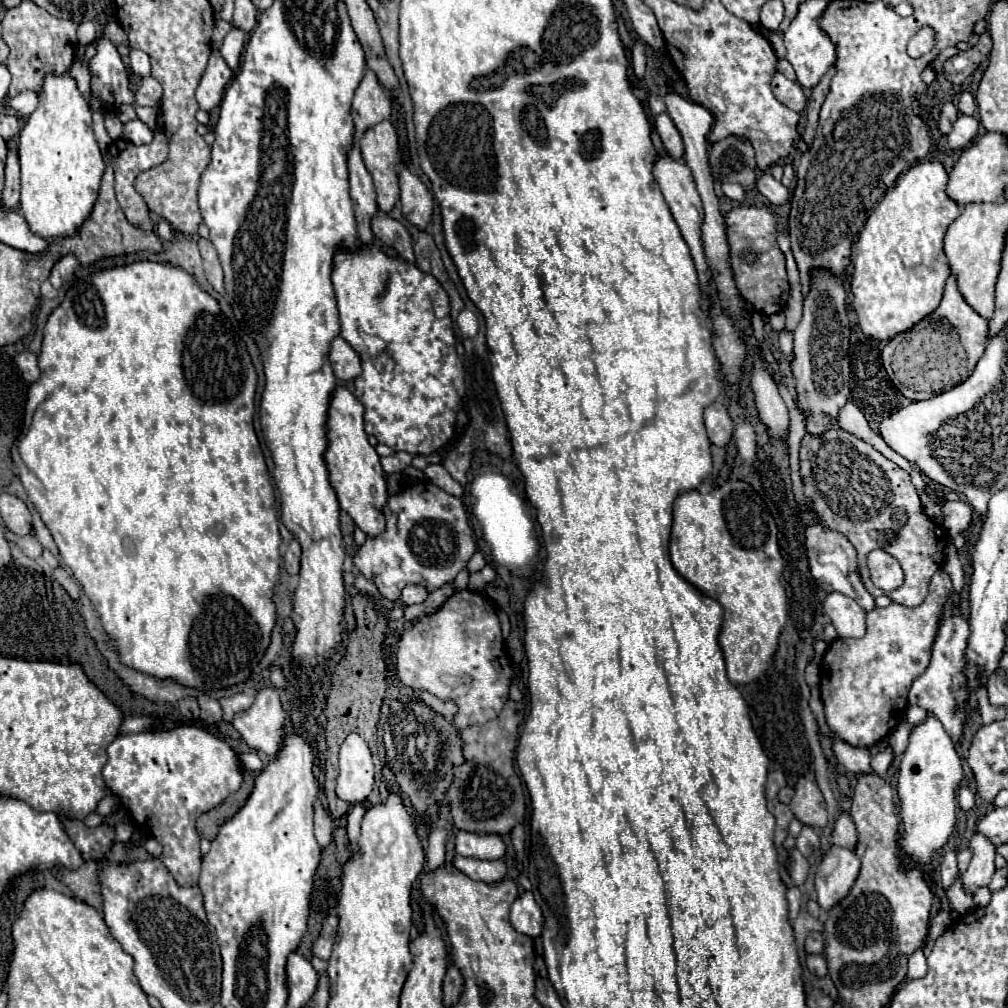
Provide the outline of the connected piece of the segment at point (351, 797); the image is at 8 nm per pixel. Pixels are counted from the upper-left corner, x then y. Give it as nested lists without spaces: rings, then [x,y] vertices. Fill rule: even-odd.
[[[349,734],[339,752],[337,796],[349,804],[363,802],[373,790],[373,760],[365,740],[359,734]]]

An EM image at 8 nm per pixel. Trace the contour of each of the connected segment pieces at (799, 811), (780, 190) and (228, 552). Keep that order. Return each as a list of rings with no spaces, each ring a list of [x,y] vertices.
[[[801,778],[795,786],[795,796],[789,804],[795,818],[811,828],[823,828],[827,824],[827,812],[823,794],[819,792],[815,782]]]
[[[769,172],[761,174],[761,178],[755,184],[755,190],[761,192],[771,204],[777,204],[777,206],[785,204],[789,200],[789,190],[781,182],[773,180],[773,176]]]
[[[141,260],[141,262],[133,262],[133,264],[125,264],[125,266],[113,266],[113,268],[105,268],[95,272],[93,276],[75,280],[73,286],[65,292],[63,302],[49,314],[45,330],[43,330],[43,346],[39,352],[39,368],[41,368],[41,376],[39,380],[31,382],[29,386],[29,402],[41,402],[33,414],[33,422],[31,428],[25,436],[14,442],[11,448],[11,456],[13,460],[14,473],[19,477],[29,500],[33,502],[33,506],[37,508],[37,512],[41,514],[43,522],[47,524],[47,528],[53,534],[53,540],[61,552],[63,562],[73,570],[73,576],[77,578],[77,582],[83,586],[83,592],[89,596],[91,604],[97,608],[99,618],[103,622],[105,632],[113,638],[113,646],[119,654],[121,654],[121,662],[125,666],[131,666],[135,670],[141,670],[145,674],[157,676],[157,678],[171,678],[177,680],[185,686],[193,686],[199,688],[203,692],[215,692],[239,682],[245,682],[251,676],[253,666],[261,660],[263,652],[269,646],[269,636],[271,636],[271,628],[275,624],[277,612],[275,612],[275,604],[271,600],[273,594],[273,586],[279,580],[279,564],[281,564],[281,554],[279,554],[279,546],[281,546],[281,536],[279,536],[279,526],[277,526],[277,502],[275,502],[275,492],[269,480],[269,472],[267,472],[267,464],[265,464],[265,456],[261,452],[261,444],[259,438],[255,434],[253,428],[253,412],[255,412],[255,388],[257,388],[257,374],[255,374],[255,366],[249,358],[249,352],[245,348],[245,342],[231,330],[231,324],[227,322],[227,318],[221,314],[219,302],[209,296],[205,290],[199,288],[197,280],[185,272],[181,266],[175,264],[159,264],[159,262],[151,262],[151,260]]]

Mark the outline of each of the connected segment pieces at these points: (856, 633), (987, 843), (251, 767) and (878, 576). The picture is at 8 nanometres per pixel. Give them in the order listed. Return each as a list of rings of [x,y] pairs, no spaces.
[[[831,592],[823,602],[823,610],[841,638],[861,638],[865,634],[865,610],[855,600]]]
[[[975,832],[969,840],[969,850],[973,858],[967,872],[963,874],[963,886],[973,894],[981,886],[989,886],[991,876],[995,874],[995,844],[981,832]]]
[[[256,752],[241,754],[239,755],[239,759],[248,771],[261,771],[264,766]]]
[[[873,550],[873,554],[869,554],[867,566],[873,584],[881,590],[895,590],[903,582],[903,570],[899,562],[893,556],[885,554],[885,550]]]

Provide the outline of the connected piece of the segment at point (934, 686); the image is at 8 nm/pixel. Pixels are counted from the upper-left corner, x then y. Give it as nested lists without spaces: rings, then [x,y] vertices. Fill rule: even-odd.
[[[951,592],[949,600],[941,606],[941,618],[939,618],[939,628],[935,634],[933,650],[931,650],[931,664],[927,670],[913,682],[909,690],[909,706],[921,706],[927,712],[931,712],[947,730],[947,734],[953,738],[953,742],[959,742],[963,736],[963,726],[965,726],[965,712],[955,712],[957,704],[963,704],[967,698],[967,690],[963,688],[963,666],[965,666],[965,638],[969,636],[969,626],[967,620],[963,618],[959,606],[959,594]]]

